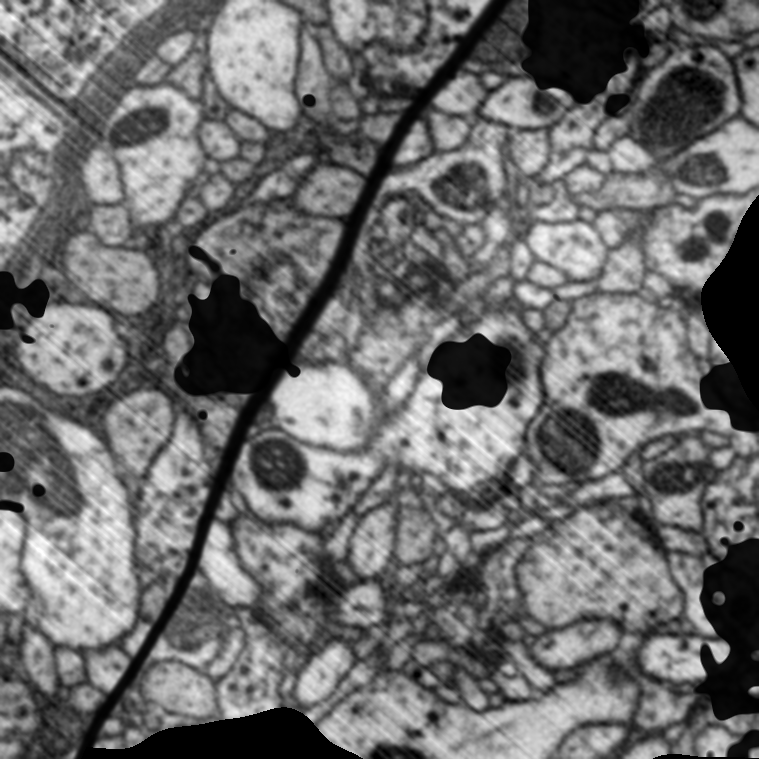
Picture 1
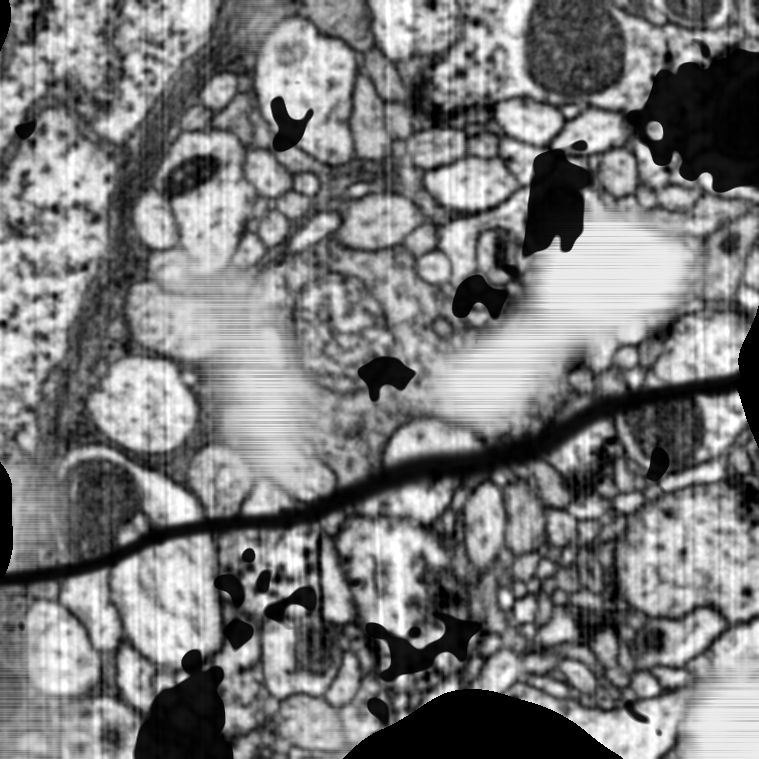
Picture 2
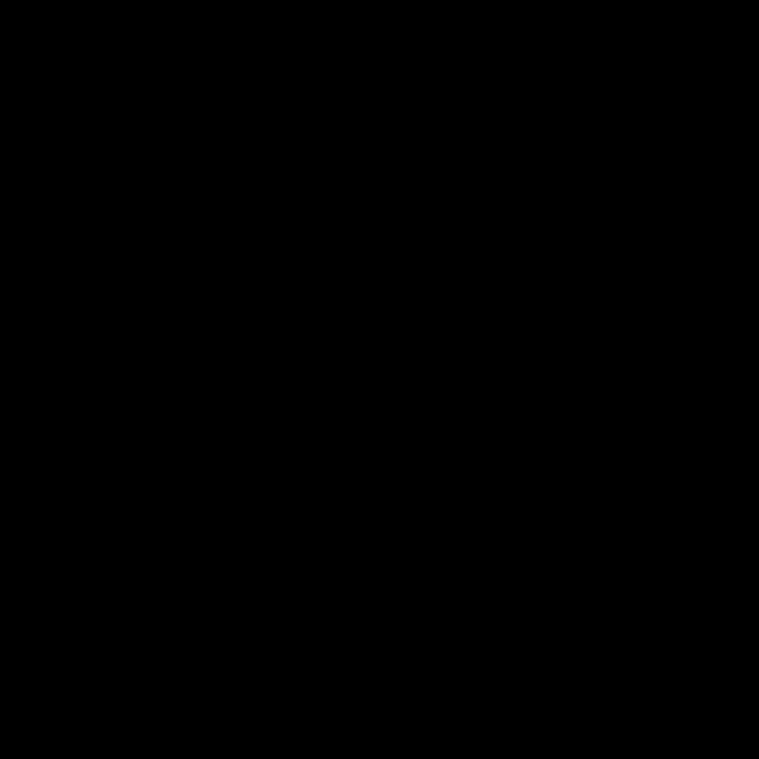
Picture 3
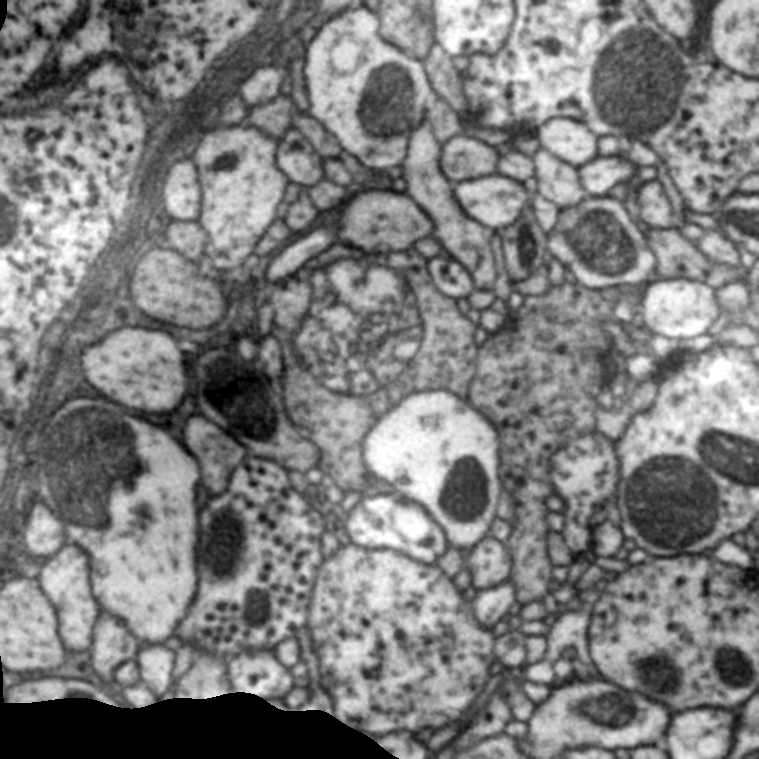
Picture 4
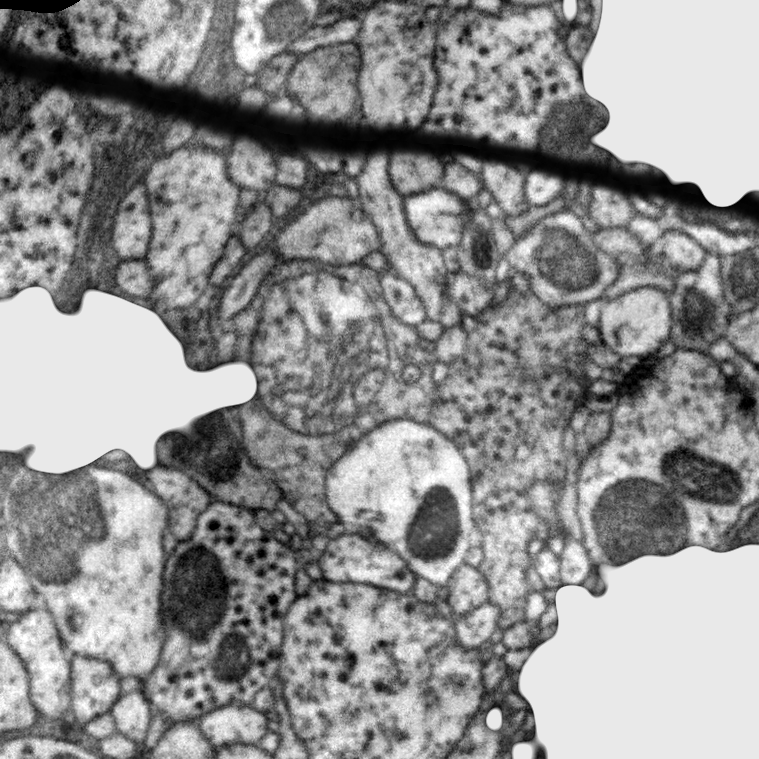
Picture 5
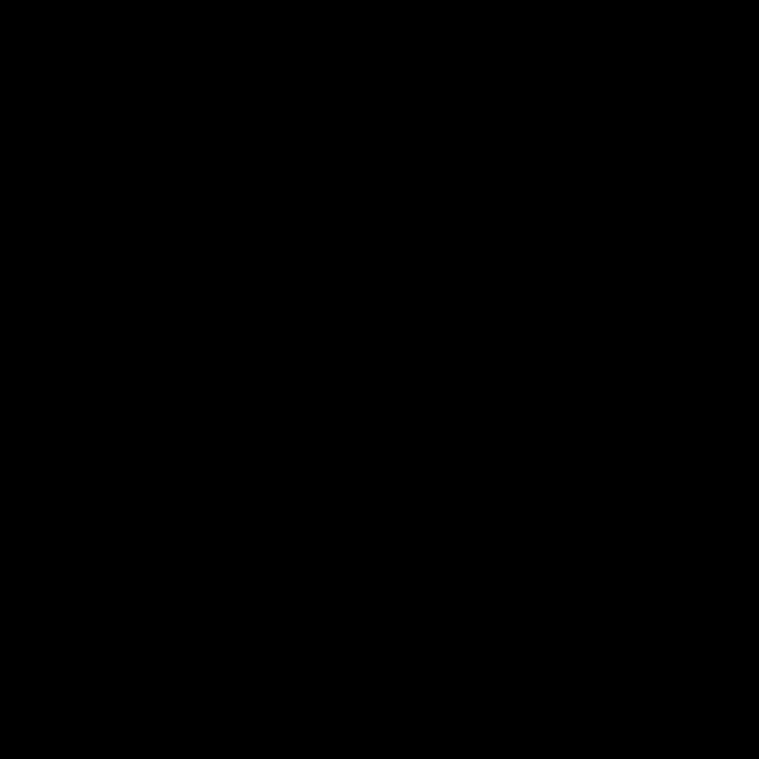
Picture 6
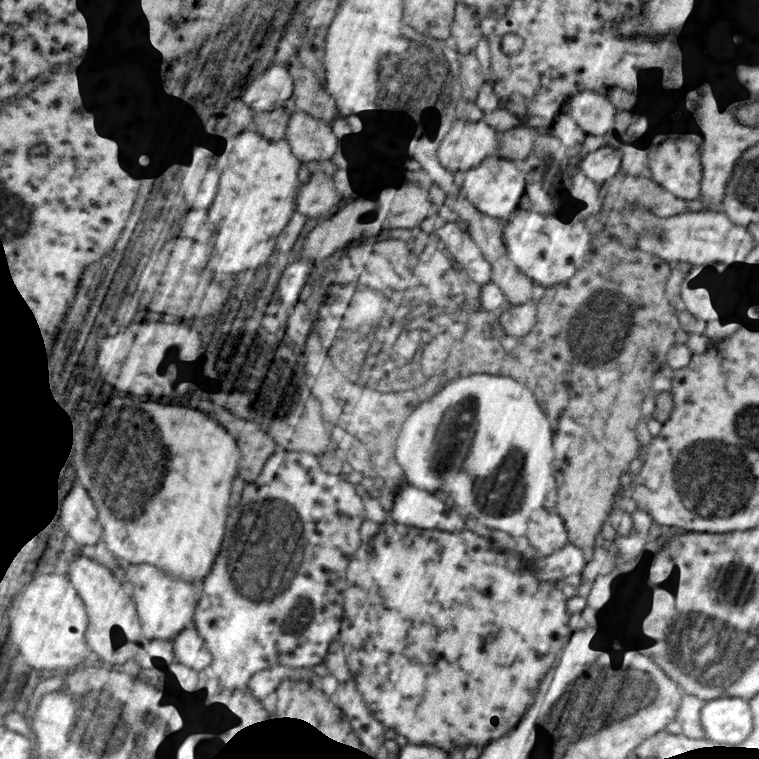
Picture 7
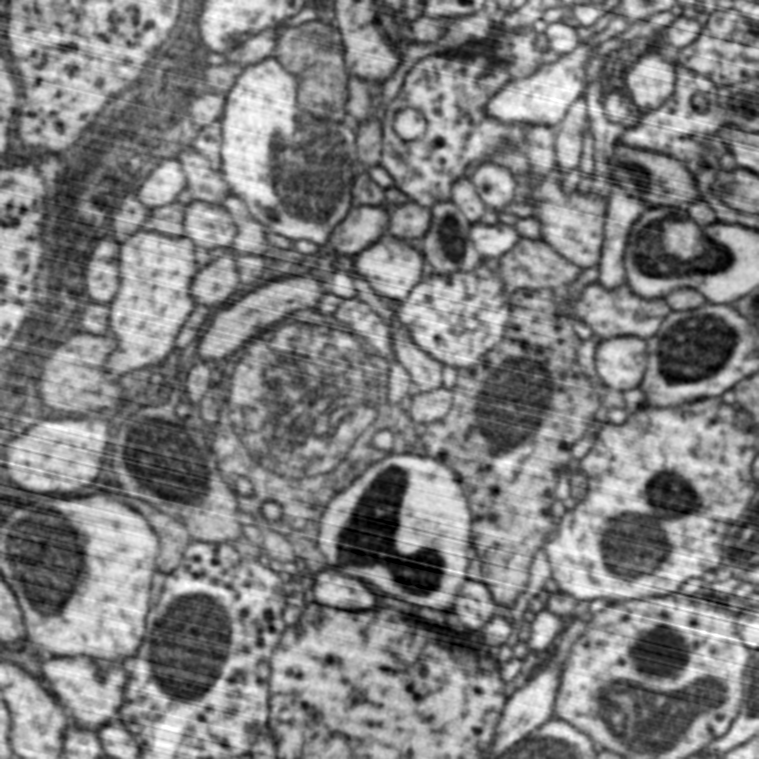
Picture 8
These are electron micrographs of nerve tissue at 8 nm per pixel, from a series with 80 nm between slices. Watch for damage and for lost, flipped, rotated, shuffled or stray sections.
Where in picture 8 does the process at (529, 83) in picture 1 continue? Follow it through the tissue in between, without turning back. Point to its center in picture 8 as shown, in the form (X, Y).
(492, 240)

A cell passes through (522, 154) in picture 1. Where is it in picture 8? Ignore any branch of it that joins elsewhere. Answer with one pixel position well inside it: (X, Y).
(575, 226)

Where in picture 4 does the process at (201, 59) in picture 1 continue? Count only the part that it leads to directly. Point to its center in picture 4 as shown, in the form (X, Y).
(276, 118)

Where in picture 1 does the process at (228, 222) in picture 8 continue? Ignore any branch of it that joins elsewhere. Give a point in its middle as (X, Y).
(219, 141)

